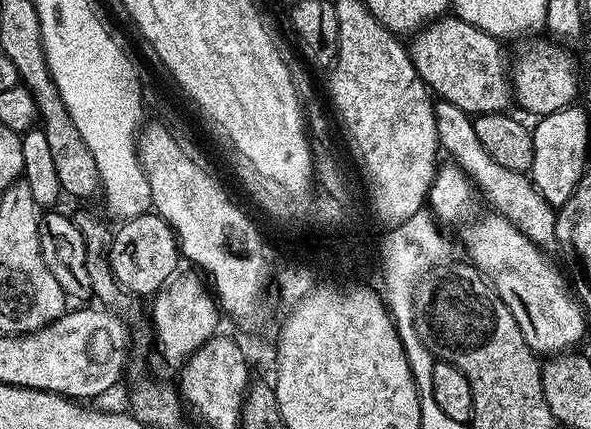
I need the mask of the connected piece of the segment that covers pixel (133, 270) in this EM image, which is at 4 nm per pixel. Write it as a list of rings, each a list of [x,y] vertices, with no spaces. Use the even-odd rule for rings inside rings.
[[[146,211],[140,216],[123,219],[114,232],[114,241],[110,247],[110,265],[114,277],[122,283],[127,293],[153,297],[170,283],[179,271],[180,245],[174,229],[163,216]]]

